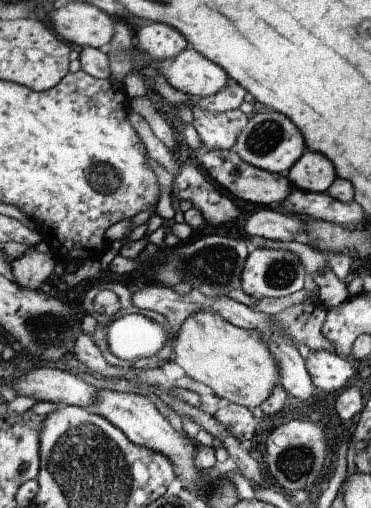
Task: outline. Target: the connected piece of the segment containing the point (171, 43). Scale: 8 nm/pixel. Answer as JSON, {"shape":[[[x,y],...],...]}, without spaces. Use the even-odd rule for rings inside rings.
{"shape":[[[153,22],[137,31],[136,49],[148,53],[150,61],[158,61],[176,57],[183,49],[190,47],[187,39],[171,25]]]}

